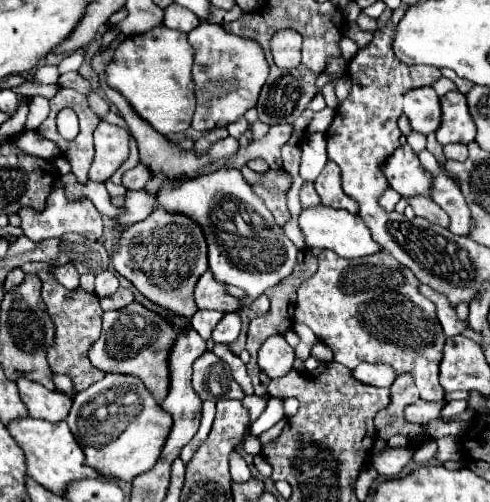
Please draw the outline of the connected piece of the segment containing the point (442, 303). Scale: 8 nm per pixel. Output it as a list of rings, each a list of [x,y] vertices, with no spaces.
[[[421,284],[421,294],[425,294],[425,298],[429,298],[437,306],[437,316],[439,316],[439,322],[441,322],[447,338],[457,336],[467,328],[467,322],[457,318],[457,312],[451,306],[451,302],[445,298],[445,294],[441,294],[441,292],[425,286],[425,284]]]

